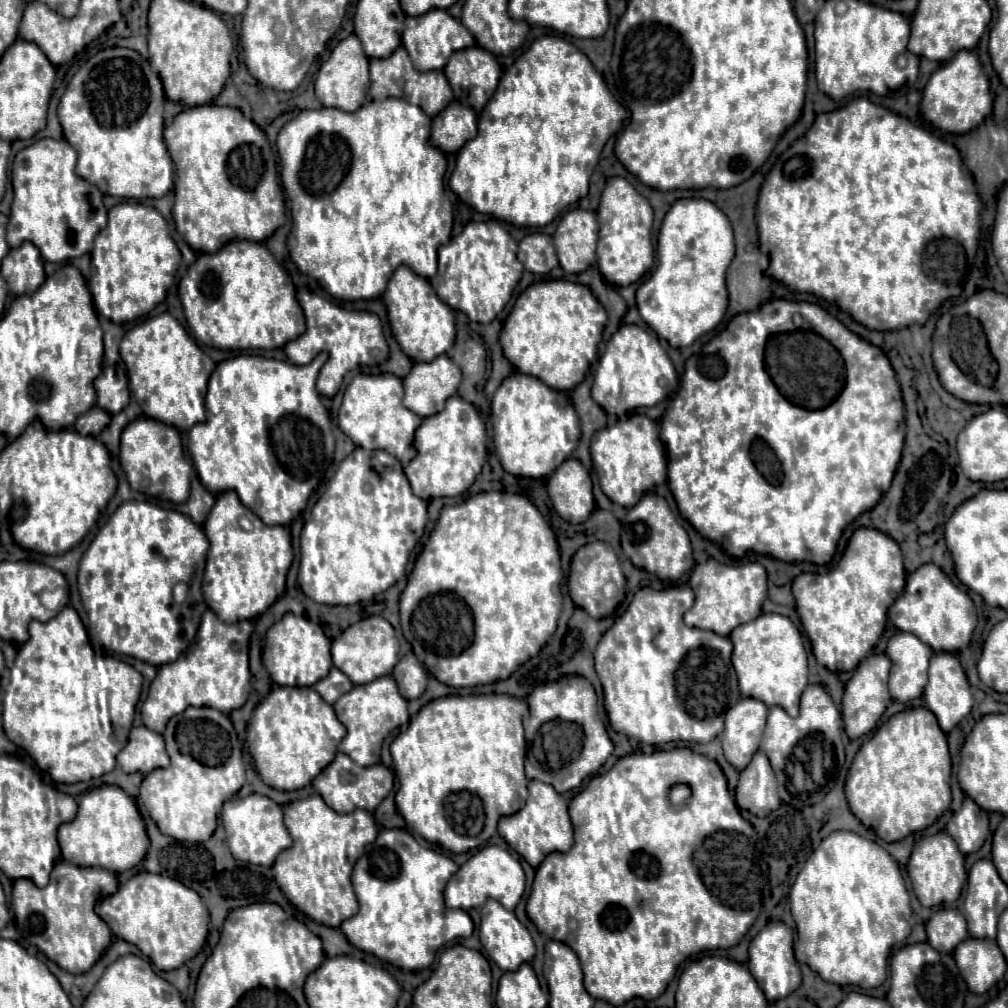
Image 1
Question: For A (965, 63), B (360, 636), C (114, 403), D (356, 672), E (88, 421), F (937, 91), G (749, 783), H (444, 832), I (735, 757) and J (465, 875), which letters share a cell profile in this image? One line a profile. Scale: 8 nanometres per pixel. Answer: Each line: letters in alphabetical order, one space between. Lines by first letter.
A F
B D
C
E
G
H
I
J

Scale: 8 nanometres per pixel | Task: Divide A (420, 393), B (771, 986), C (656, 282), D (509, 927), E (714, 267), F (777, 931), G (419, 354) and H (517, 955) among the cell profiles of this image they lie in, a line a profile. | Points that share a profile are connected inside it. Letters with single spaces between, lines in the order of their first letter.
A
B F
C E
D H
G

